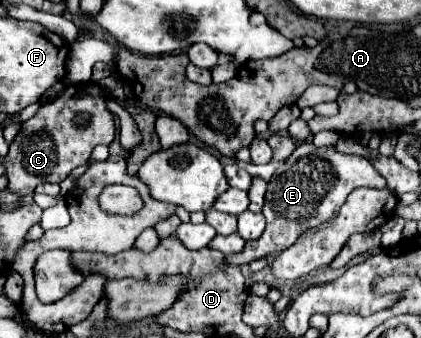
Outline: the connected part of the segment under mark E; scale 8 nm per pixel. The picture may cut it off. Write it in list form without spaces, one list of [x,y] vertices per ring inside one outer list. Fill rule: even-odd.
[[[309,141],[297,145],[293,155],[285,163],[277,165],[269,181],[263,207],[263,215],[267,219],[265,233],[261,235],[261,239],[249,241],[241,253],[227,257],[227,263],[245,265],[291,247],[301,233],[319,227],[321,223],[327,223],[331,217],[335,217],[347,195],[357,187],[383,189],[387,187],[387,183],[365,157],[343,155],[335,147],[315,149],[315,145]]]

